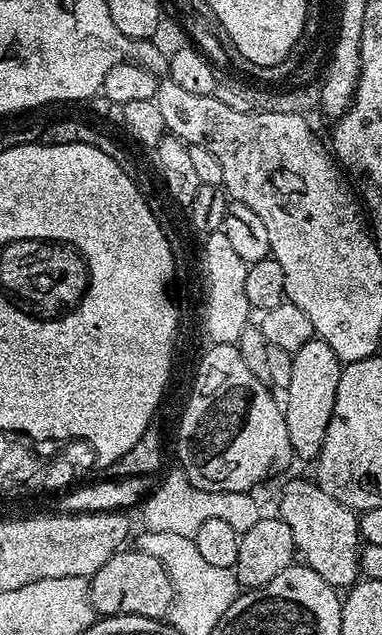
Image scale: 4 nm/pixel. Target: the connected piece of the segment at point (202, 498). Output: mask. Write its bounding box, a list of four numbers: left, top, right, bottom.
[143,468,263,538]

